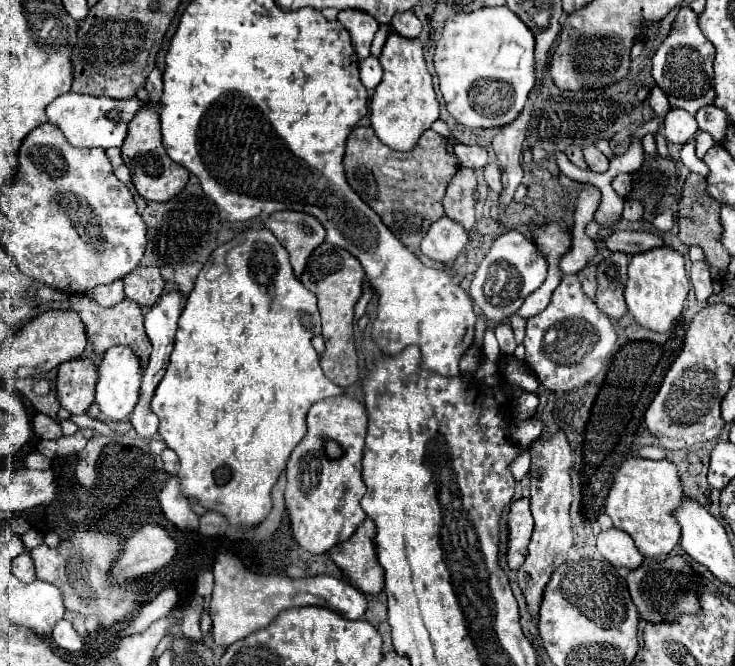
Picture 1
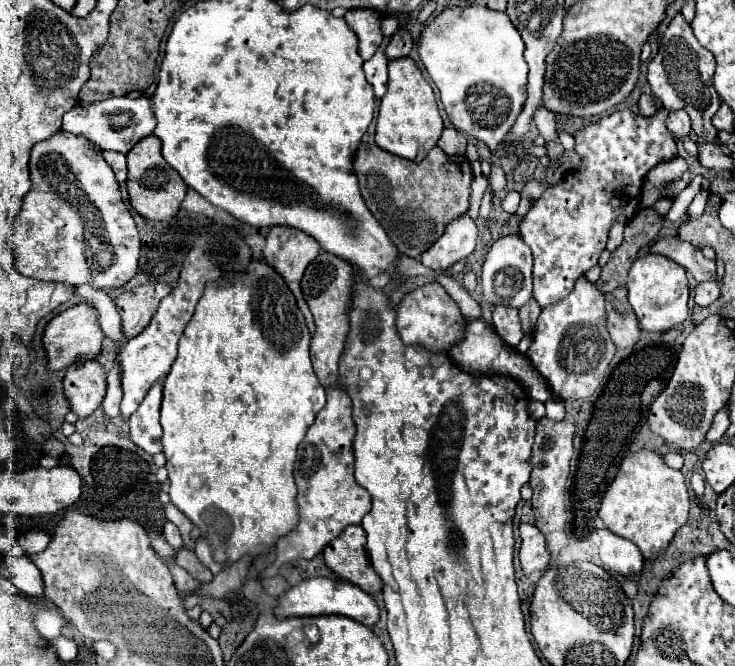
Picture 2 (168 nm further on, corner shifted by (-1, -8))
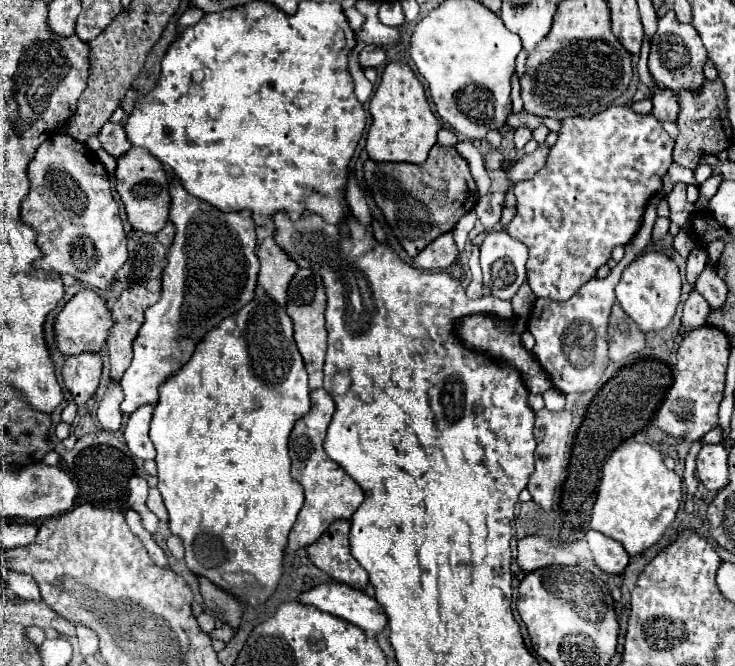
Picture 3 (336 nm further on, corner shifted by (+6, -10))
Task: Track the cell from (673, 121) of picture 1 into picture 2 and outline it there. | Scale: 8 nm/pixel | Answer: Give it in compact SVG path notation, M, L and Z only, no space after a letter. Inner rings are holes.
M677 110L677 112L669 112L669 118L667 118L667 128L669 132L675 136L675 138L685 138L689 136L691 132L691 124L689 124L689 118L683 110Z

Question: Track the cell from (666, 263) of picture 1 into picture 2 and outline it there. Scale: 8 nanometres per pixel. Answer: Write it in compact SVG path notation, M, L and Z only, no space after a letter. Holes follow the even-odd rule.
M647 254L643 258L637 258L629 270L627 288L629 288L629 304L637 314L641 330L665 332L685 322L689 316L689 306L687 306L689 282L685 270L665 256Z

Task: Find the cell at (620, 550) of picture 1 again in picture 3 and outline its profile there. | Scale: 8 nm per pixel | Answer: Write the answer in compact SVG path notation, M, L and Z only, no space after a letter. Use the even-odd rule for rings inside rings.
M590 530L586 534L586 540L590 544L594 562L598 564L600 570L608 574L622 574L626 564L628 564L628 554L624 552L624 546L596 530Z

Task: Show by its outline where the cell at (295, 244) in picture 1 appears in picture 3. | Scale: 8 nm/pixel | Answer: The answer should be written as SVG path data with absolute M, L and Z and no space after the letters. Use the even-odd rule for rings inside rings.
M274 236L262 242L262 248L258 248L258 258L260 258L262 288L274 302L286 306L286 290L292 276L298 270L296 262L282 252L282 248L274 242Z

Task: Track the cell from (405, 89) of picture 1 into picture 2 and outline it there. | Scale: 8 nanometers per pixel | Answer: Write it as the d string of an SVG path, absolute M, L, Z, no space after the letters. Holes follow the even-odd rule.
M409 56L389 60L389 90L379 104L375 144L395 156L421 162L427 152L437 144L441 130L443 120L439 116L433 88L427 84L417 64Z

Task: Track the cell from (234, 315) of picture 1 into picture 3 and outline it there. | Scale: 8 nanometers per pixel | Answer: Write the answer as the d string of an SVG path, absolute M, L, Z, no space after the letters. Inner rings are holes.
M258 294L254 302L246 304L236 316L224 320L224 324L220 324L220 328L216 328L216 332L210 332L204 340L204 344L200 344L200 348L196 348L192 360L180 368L180 374L170 376L162 386L160 386L160 402L154 408L154 418L152 418L152 426L150 426L150 438L156 446L156 464L158 464L158 490L164 498L166 510L168 510L168 528L174 536L182 538L182 544L186 548L186 564L190 570L194 570L196 576L204 576L210 582L214 582L216 586L220 586L224 592L236 596L240 602L250 604L252 608L262 606L274 592L278 586L278 580L282 576L284 570L284 550L288 544L288 532L292 528L292 524L296 522L296 516L302 508L304 502L304 490L300 486L300 482L296 482L290 476L290 456L288 456L288 436L292 426L296 424L296 420L300 416L304 416L304 412L308 412L310 408L310 390L308 390L308 380L306 380L306 372L304 372L304 362L300 360L300 352L296 348L294 342L294 328L292 328L292 318L286 314L286 310L282 306L278 306L276 302L272 302L270 296L266 294ZM200 534L206 534L210 538L218 538L222 548L224 548L224 560L222 564L214 566L214 568L204 568L196 556L194 556L194 542Z

